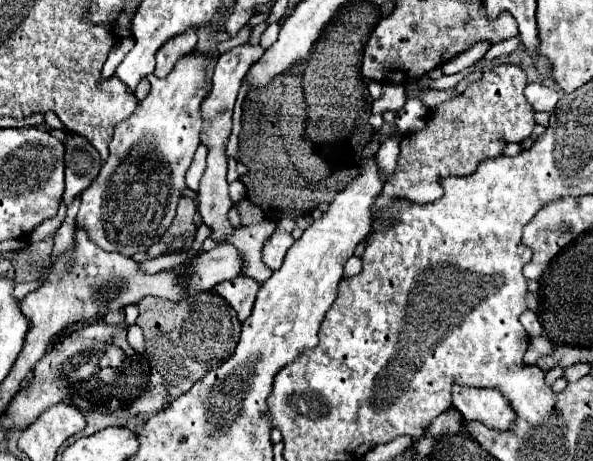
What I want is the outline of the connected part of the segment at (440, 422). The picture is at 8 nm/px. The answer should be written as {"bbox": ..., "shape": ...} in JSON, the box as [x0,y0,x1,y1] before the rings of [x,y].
{"bbox":[427,408,462,436],"shape":[[[449,408],[427,426],[427,434],[431,434],[431,436],[456,434],[462,431],[462,428],[461,413],[456,408]]]}

